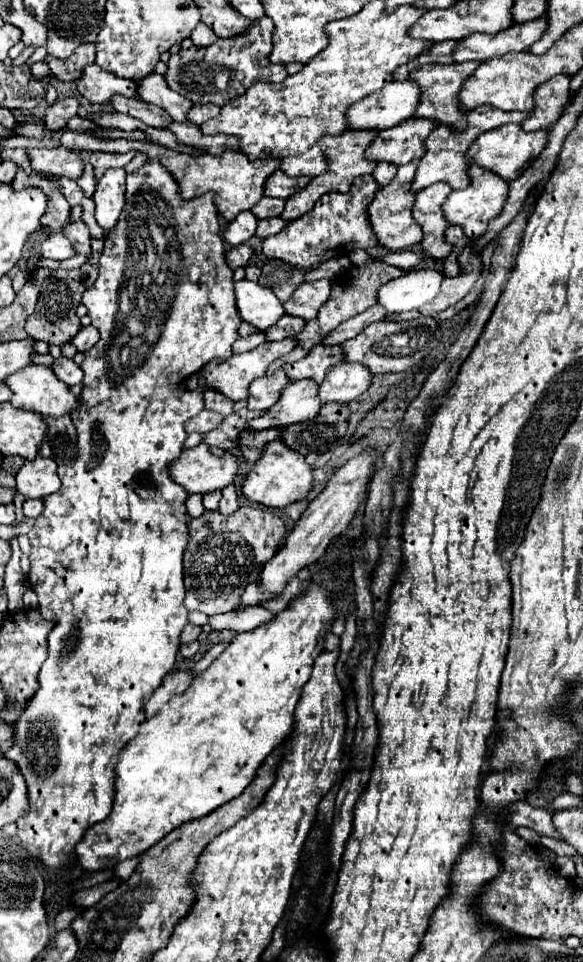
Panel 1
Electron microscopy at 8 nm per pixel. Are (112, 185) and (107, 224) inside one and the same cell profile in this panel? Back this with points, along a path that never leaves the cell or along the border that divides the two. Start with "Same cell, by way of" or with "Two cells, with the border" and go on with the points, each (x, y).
Same cell, by way of (105, 212)

